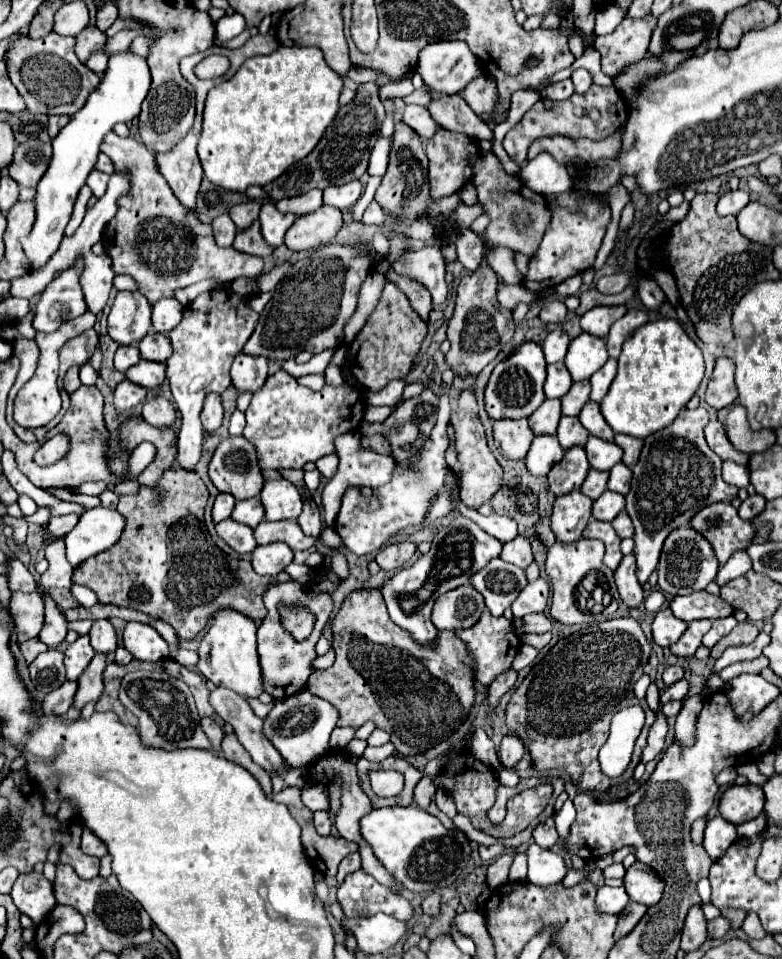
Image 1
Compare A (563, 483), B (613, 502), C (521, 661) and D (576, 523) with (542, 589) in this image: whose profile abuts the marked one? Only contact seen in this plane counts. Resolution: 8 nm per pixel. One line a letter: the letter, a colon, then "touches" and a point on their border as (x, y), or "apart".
A: apart
B: apart
C: apart
D: apart

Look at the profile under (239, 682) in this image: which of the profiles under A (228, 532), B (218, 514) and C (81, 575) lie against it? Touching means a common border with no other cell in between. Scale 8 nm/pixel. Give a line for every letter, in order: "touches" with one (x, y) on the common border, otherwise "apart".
A: apart
B: apart
C: touches (237, 611)

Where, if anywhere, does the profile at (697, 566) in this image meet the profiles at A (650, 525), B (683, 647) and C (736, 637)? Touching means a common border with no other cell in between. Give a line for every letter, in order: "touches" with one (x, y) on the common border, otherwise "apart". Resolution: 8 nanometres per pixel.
A: touches (663, 544)
B: apart
C: apart

